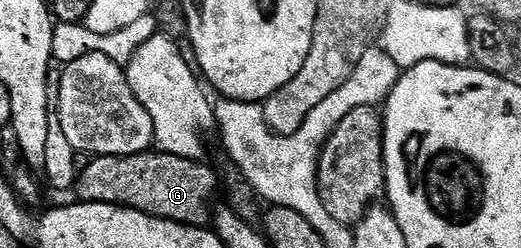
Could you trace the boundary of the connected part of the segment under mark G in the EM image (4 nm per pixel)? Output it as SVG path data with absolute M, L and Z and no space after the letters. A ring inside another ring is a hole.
M159 151L135 153L125 157L92 157L89 165L79 170L74 193L81 202L101 201L107 205L123 205L125 209L137 209L158 219L177 221L183 225L204 227L213 220L214 206L218 201L218 173L203 160L191 161L178 155Z

